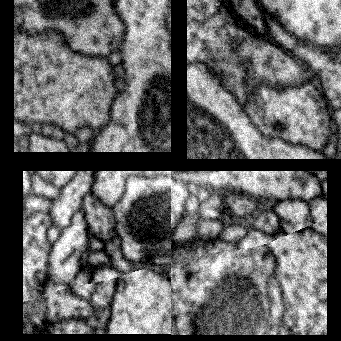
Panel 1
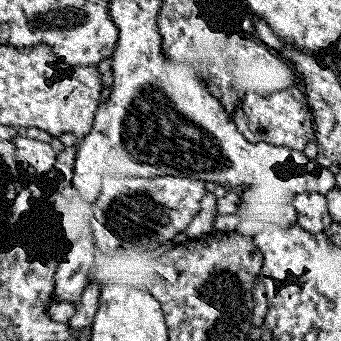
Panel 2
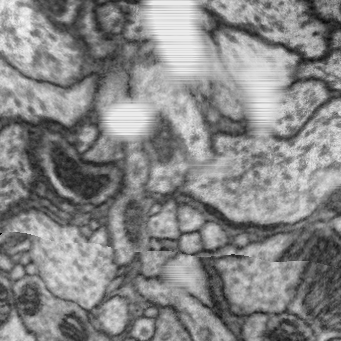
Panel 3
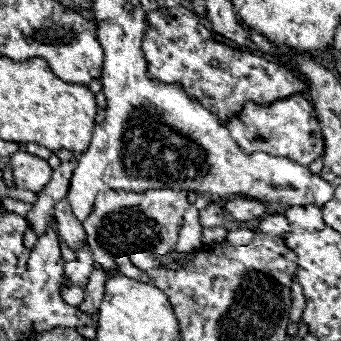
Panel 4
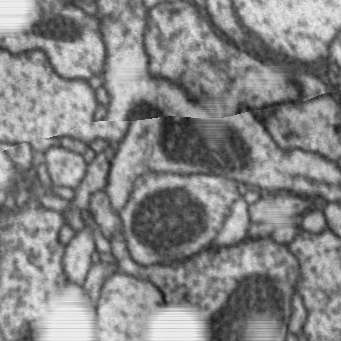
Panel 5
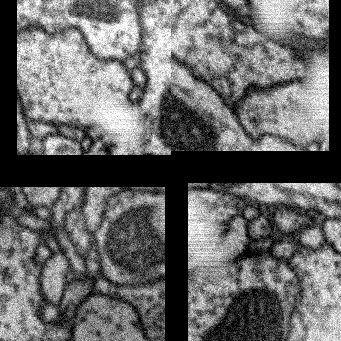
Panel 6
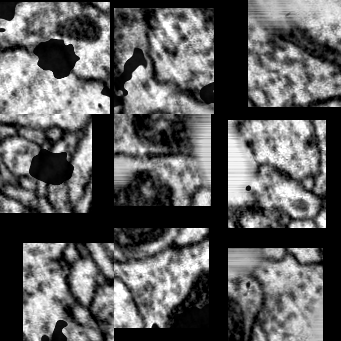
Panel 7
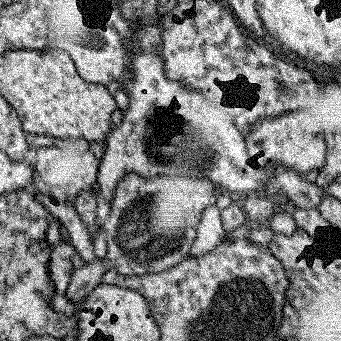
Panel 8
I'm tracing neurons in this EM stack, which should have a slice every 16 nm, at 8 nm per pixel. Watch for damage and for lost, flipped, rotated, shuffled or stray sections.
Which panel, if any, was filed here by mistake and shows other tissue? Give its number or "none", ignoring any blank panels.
3

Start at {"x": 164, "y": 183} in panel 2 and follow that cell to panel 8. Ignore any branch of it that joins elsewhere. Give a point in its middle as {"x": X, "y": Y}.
{"x": 153, "y": 227}

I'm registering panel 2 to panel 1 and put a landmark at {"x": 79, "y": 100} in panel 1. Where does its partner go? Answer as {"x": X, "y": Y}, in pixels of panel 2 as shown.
{"x": 64, "y": 107}

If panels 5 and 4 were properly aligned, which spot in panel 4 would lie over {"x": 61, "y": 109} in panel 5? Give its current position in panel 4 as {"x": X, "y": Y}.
{"x": 63, "y": 112}

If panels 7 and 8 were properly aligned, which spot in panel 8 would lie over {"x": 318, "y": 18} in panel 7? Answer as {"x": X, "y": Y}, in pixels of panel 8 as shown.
{"x": 288, "y": 25}

